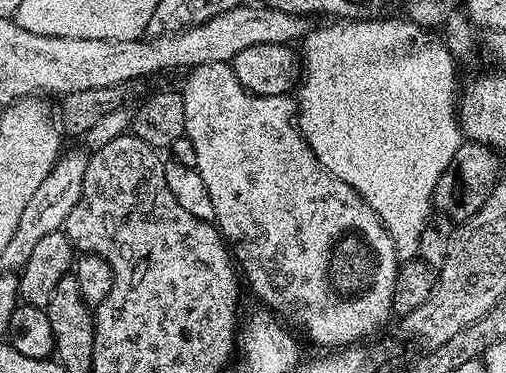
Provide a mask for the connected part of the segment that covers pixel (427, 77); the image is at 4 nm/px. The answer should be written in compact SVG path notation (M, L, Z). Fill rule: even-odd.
M409 18L402 19L370 19L363 25L362 31L345 31L342 27L322 27L319 31L311 30L300 43L300 86L296 91L296 126L302 132L306 143L312 149L312 153L340 181L352 185L360 197L364 197L367 205L382 218L386 232L390 234L394 242L394 249L399 260L405 261L417 256L420 249L420 233L424 225L431 217L434 206L434 190L436 181L448 169L456 149L464 141L461 127L458 126L458 96L460 94L460 78L458 79L458 67L450 48L445 42L429 39L427 32L417 23L410 22Z

